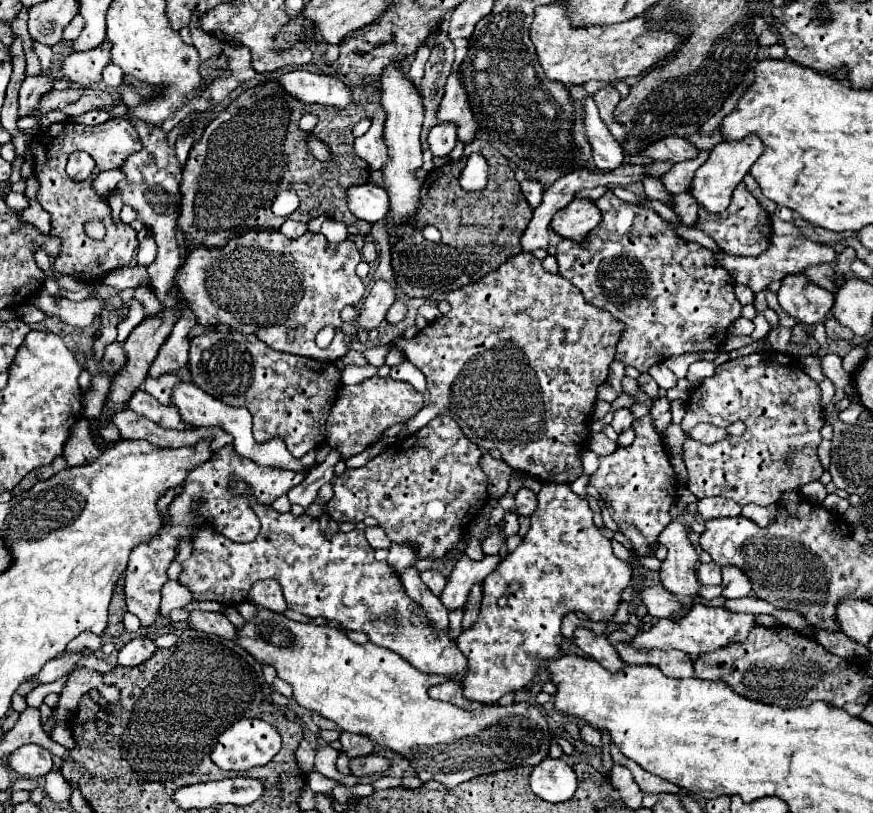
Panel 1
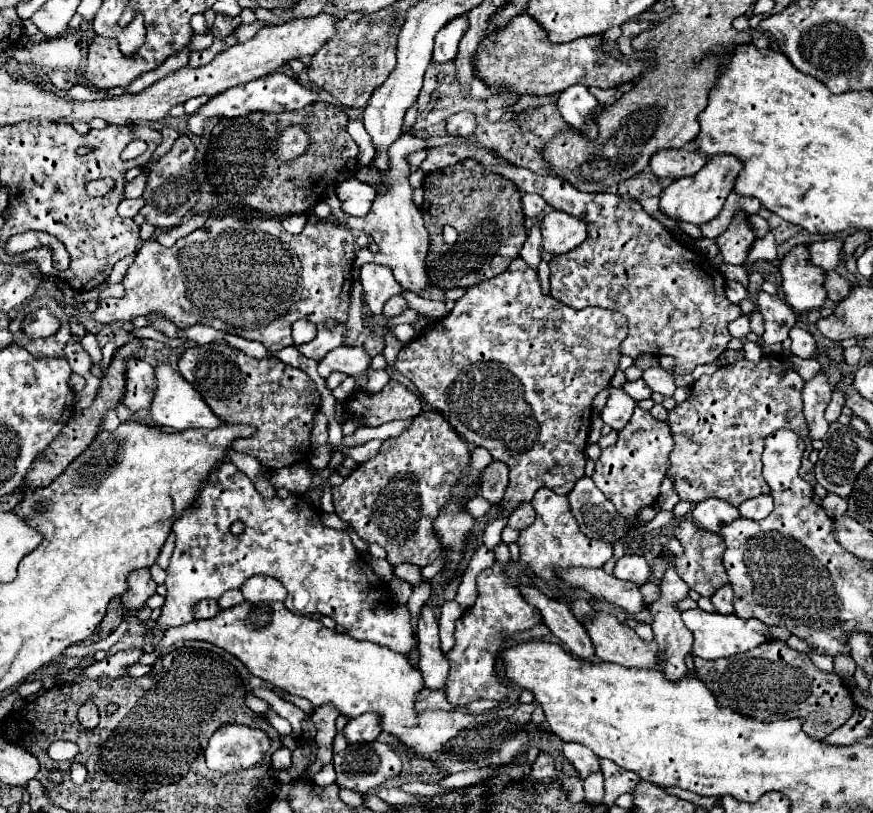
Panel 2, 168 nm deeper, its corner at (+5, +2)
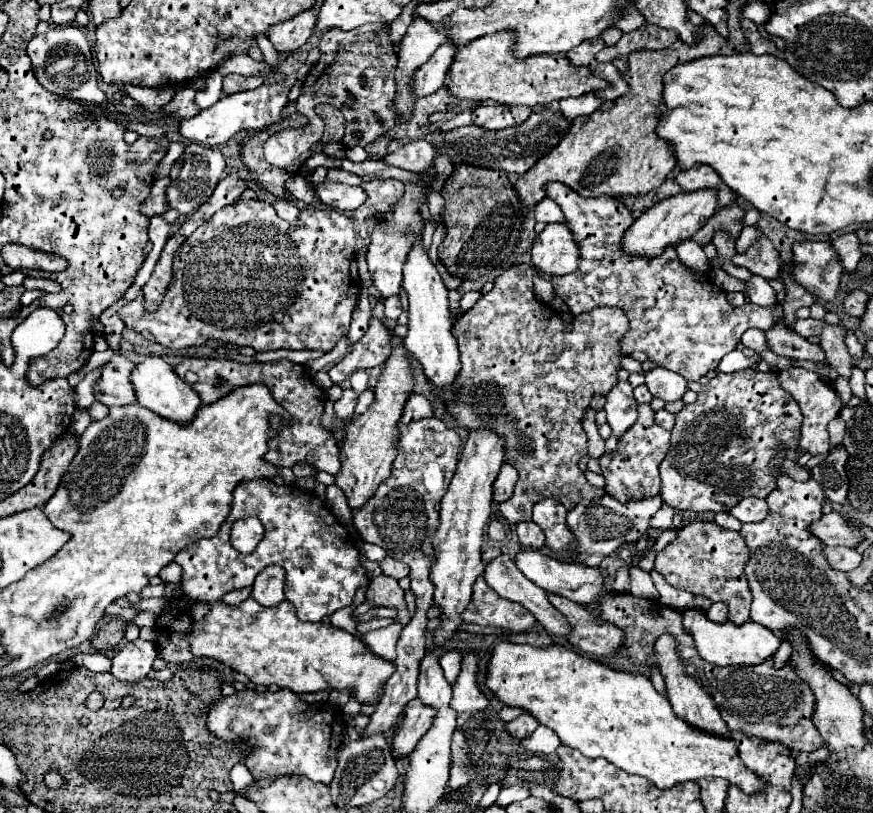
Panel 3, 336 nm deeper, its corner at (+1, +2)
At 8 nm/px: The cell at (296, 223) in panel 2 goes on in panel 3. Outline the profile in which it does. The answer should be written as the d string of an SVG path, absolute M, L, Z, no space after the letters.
M277 199L275 201L275 211L277 211L277 215L281 217L281 219L285 219L285 221L289 221L289 223L293 223L293 221L297 221L297 217L299 217L299 209L291 203L291 201L285 201L285 199Z

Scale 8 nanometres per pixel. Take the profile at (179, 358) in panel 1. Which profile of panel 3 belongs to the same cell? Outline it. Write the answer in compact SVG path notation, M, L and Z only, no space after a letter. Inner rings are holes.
M189 143L185 153L171 167L171 173L169 173L171 183L165 191L167 207L179 211L181 215L189 215L189 213L197 211L199 205L203 205L209 199L209 195L213 193L213 189L217 187L217 181L219 181L223 169L225 169L225 157L219 149L203 147L199 143ZM185 159L187 159L187 163L185 163Z

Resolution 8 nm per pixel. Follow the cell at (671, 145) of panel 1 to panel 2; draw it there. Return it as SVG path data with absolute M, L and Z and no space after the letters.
M661 151L653 155L651 159L651 173L655 173L659 179L681 179L681 177L691 177L699 173L705 167L707 159L693 153L693 151Z

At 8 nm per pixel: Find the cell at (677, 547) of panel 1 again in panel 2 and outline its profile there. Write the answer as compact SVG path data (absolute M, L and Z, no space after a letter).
M663 553L663 557L667 557L669 567L667 567L667 573L665 573L665 577L663 577L663 581L661 581L661 597L659 597L653 605L649 605L649 611L651 611L651 615L653 615L653 625L651 625L651 629L653 629L653 635L655 635L653 641L655 641L657 647L659 647L659 651L657 651L657 663L659 663L659 669L661 669L661 673L665 675L665 679L669 679L669 681L677 681L677 679L687 677L685 657L691 653L693 635L691 635L689 629L683 625L683 621L681 621L681 613L677 611L675 603L687 597L689 587L685 587L685 581L683 581L681 577L675 575L671 553Z

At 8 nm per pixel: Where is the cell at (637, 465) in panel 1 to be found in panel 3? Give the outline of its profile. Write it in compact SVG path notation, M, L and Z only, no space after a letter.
M639 405L637 411L639 411L639 419L635 421L631 429L625 431L625 435L621 435L615 451L599 457L601 475L607 481L605 491L621 503L647 499L647 497L655 497L661 493L659 463L665 459L669 451L669 431L655 423L653 409L649 405Z

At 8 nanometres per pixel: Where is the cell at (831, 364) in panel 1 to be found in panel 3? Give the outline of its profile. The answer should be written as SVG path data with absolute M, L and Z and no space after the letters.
M843 445L833 447L825 461L811 469L811 477L823 487L825 497L833 503L843 503L847 499L849 481L845 475L845 463L849 459L849 451Z

